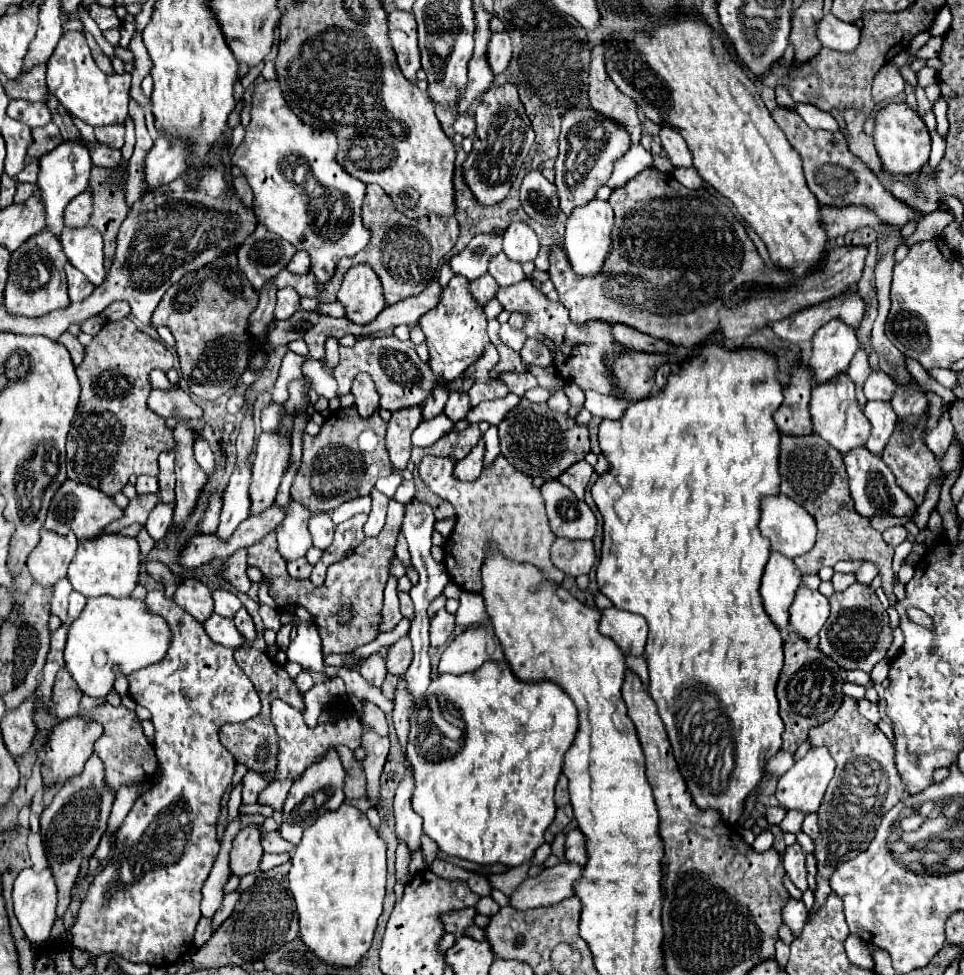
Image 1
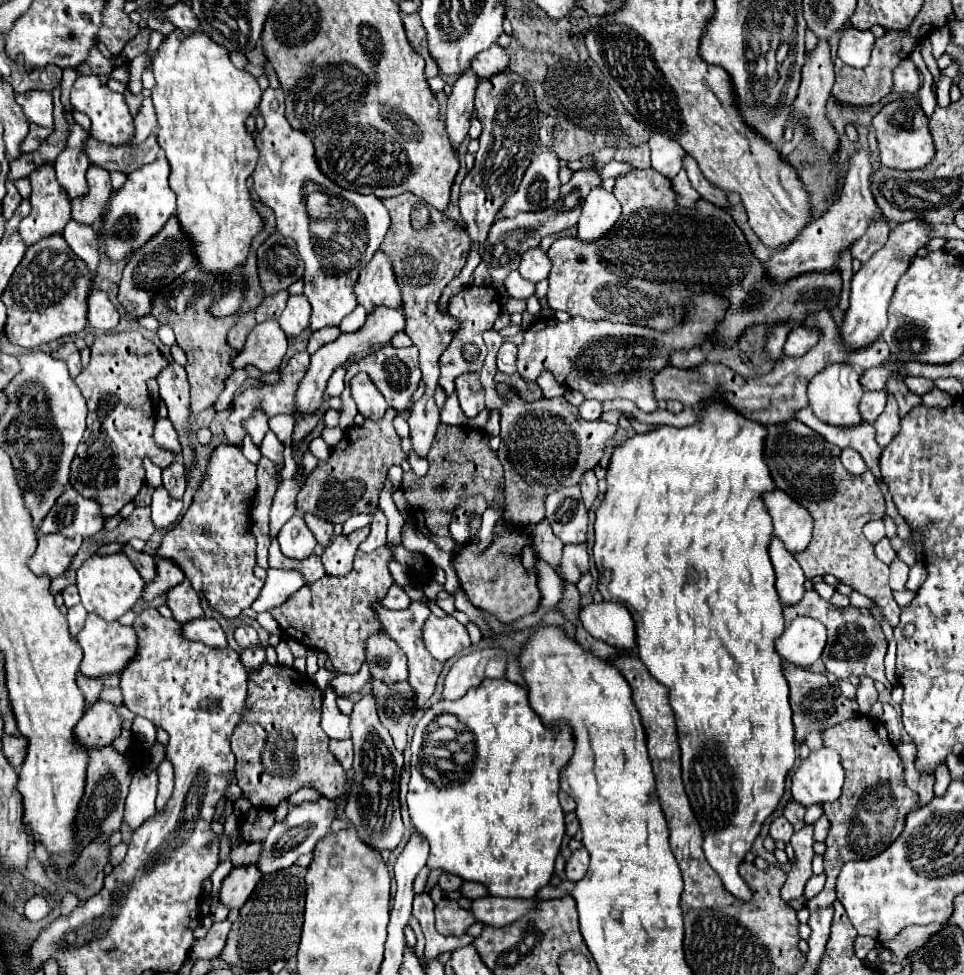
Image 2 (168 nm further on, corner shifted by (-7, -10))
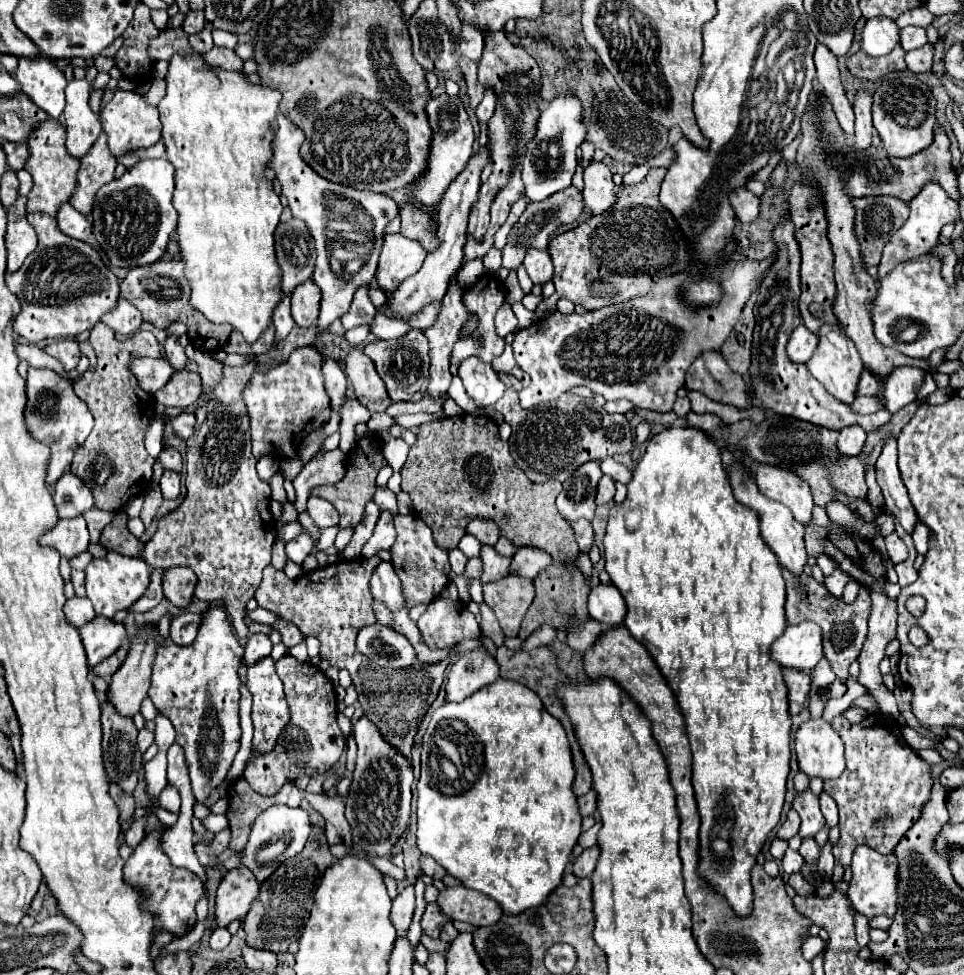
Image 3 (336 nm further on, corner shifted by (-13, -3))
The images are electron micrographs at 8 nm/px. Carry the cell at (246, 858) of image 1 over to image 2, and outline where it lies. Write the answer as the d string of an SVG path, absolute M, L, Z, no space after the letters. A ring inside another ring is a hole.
M243 865L243 867L233 869L223 879L219 901L227 909L241 909L245 901L249 899L249 895L253 893L259 879L261 879L261 873L257 871L255 865Z

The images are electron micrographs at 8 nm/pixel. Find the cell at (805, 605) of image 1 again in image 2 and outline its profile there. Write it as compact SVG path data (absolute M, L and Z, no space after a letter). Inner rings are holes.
M801 617L785 627L775 641L775 649L783 661L789 661L797 667L811 667L821 657L825 639L827 631L821 621Z

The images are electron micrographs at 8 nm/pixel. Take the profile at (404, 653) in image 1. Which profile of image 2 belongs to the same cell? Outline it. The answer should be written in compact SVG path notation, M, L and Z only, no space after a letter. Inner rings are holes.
M375 633L365 643L365 661L371 669L371 677L385 683L407 679L405 653L387 635Z

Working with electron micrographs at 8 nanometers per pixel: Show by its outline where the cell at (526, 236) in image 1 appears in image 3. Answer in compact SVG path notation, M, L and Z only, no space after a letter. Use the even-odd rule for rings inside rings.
M531 248L525 256L525 262L523 266L527 268L527 274L529 278L535 282L535 284L543 284L547 280L553 278L553 262L551 262L551 256L547 250L535 250Z

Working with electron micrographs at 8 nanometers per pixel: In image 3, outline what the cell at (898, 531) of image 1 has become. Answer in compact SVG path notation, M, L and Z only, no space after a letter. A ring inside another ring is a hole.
M895 532L885 536L885 542L887 542L887 554L893 560L893 564L899 564L907 558L907 546L903 544L903 540L899 536L895 536Z

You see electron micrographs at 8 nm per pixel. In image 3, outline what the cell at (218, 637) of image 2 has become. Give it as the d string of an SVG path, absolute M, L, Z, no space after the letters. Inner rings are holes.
M183 612L177 618L173 618L171 622L171 640L175 644L191 644L199 632L201 620L205 614L191 614L191 612Z

